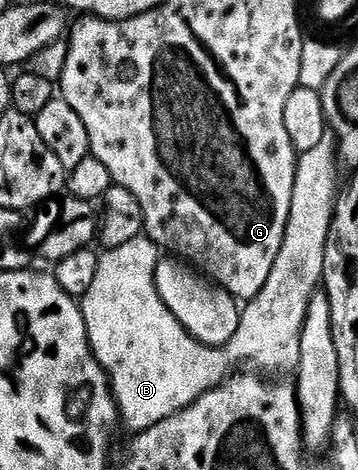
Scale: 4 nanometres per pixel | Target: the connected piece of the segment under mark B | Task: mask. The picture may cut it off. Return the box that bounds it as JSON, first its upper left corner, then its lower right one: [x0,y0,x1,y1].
[82,235,233,431]

